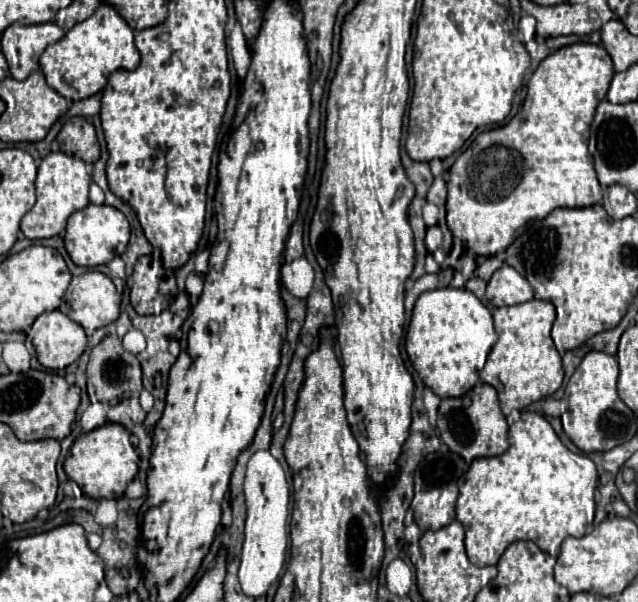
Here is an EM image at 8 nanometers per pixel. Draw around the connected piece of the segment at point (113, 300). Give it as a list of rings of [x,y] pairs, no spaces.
[[[85,272],[81,276],[73,276],[59,310],[65,312],[77,324],[81,324],[87,336],[91,336],[97,328],[103,328],[119,318],[119,304],[121,304],[121,296],[117,294],[115,284],[111,282],[109,276],[101,272]]]

